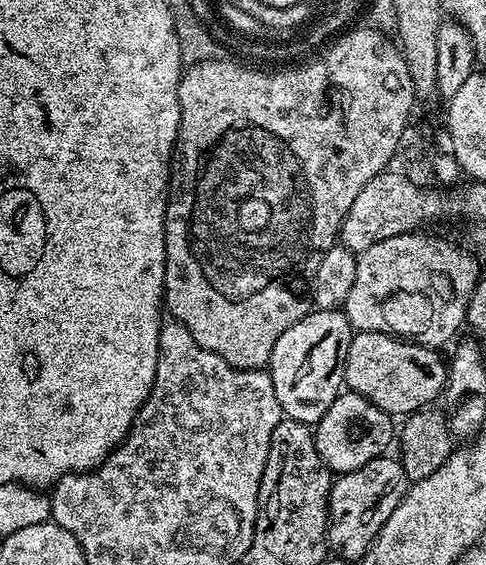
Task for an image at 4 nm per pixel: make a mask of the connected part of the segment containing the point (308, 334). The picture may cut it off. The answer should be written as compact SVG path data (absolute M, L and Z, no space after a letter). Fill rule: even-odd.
M312 310L294 326L290 326L290 330L286 330L286 334L282 334L278 338L278 342L274 342L270 361L270 375L274 382L274 394L278 394L280 411L287 419L314 426L324 417L326 410L330 410L330 406L345 387L346 354L350 350L353 335L352 323L348 321L343 311L322 312Z

